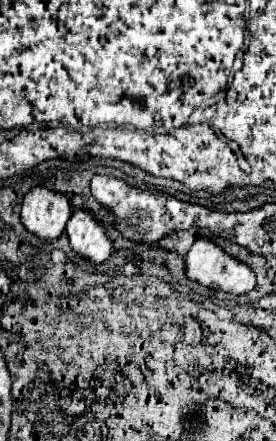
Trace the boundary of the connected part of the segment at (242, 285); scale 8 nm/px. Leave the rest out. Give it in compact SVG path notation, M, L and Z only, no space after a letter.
M198 239L186 255L186 279L210 289L244 295L254 289L256 275L242 261L232 259L208 239Z

